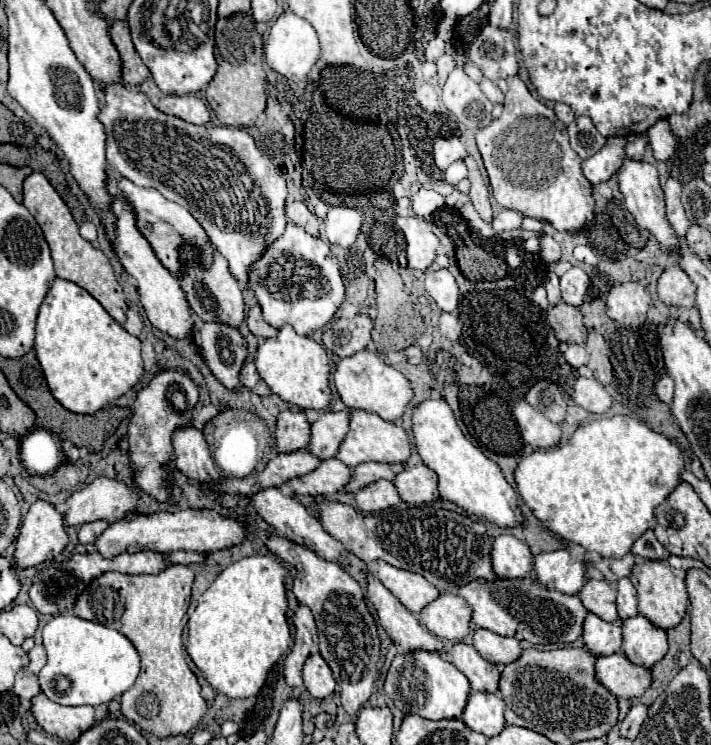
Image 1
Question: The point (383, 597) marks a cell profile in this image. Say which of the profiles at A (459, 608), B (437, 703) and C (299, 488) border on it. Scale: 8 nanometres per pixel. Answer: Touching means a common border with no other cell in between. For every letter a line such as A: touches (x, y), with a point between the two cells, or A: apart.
A: touches (427, 628)
B: touches (421, 650)
C: apart

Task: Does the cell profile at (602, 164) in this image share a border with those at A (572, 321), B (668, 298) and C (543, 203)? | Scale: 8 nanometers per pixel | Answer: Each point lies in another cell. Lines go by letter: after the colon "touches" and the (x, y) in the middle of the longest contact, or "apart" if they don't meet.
A: apart
B: apart
C: touches (585, 175)

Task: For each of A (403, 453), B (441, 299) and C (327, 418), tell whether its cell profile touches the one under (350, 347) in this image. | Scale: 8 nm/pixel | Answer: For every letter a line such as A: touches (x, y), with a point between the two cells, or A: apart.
A: apart
B: apart
C: apart

